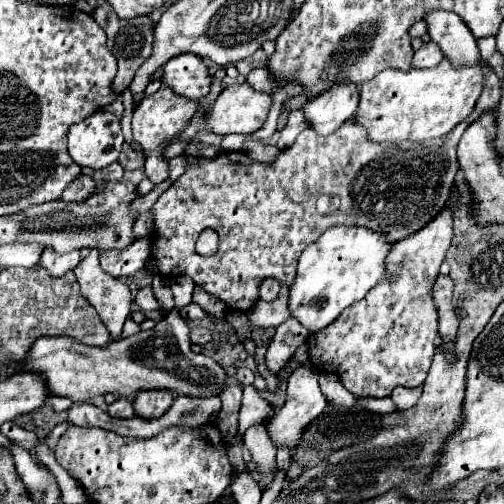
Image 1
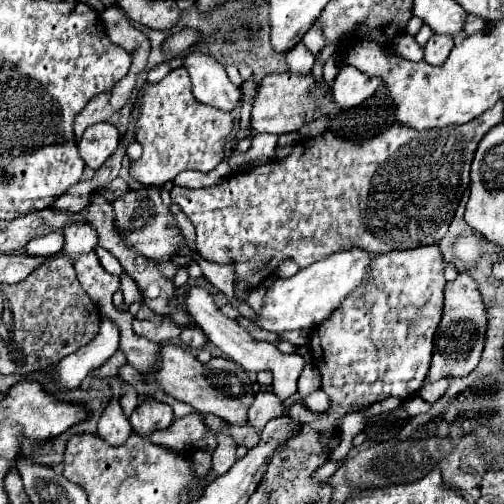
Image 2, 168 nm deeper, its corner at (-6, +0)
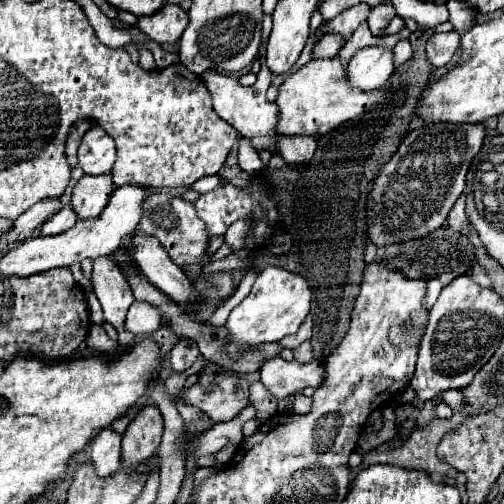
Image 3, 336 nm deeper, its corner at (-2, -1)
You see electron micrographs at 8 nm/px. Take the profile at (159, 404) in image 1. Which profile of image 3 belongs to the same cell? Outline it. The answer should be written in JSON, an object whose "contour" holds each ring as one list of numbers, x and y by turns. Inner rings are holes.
{"contour":[[153,404,143,406,123,434,121,460,125,464,139,464,151,458,161,444,161,434,163,434,163,418,159,408]]}

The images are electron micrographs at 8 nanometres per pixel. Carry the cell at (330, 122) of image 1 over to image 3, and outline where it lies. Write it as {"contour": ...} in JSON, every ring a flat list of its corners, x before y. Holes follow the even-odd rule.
{"contour":[[361,48,347,64,347,82,359,90,381,88,393,72,393,54,383,48]]}

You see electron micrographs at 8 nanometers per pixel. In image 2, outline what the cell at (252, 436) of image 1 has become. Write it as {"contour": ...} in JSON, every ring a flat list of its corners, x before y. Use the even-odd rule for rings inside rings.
{"contour":[[165,345,161,351,161,369,151,375,145,375,145,381,153,387,165,389,177,401,191,405,197,411,213,413,231,425,249,425,247,411,255,399,253,381,247,371,235,361,215,357,207,365,201,365,187,349,177,345]]}

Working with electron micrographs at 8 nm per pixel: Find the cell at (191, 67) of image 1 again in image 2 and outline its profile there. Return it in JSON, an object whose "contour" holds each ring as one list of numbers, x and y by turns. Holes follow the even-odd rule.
{"contour":[[193,53,185,59,185,69,193,81,193,95,197,101,217,107,221,111,233,111,239,105,241,89,231,83,225,67,213,57,203,53]]}

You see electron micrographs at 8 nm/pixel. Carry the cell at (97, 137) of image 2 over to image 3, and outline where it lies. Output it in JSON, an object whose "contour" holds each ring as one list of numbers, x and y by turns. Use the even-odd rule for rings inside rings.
{"contour":[[93,126,85,132,81,146,79,146,79,166,85,174,105,174,111,172,115,164,115,144,111,136]]}

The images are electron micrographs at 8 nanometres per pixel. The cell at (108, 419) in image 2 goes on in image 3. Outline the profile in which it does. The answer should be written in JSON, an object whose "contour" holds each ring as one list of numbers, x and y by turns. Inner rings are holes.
{"contour":[[103,428,91,444,91,462,99,476,111,476,121,462,121,434,111,428]]}

